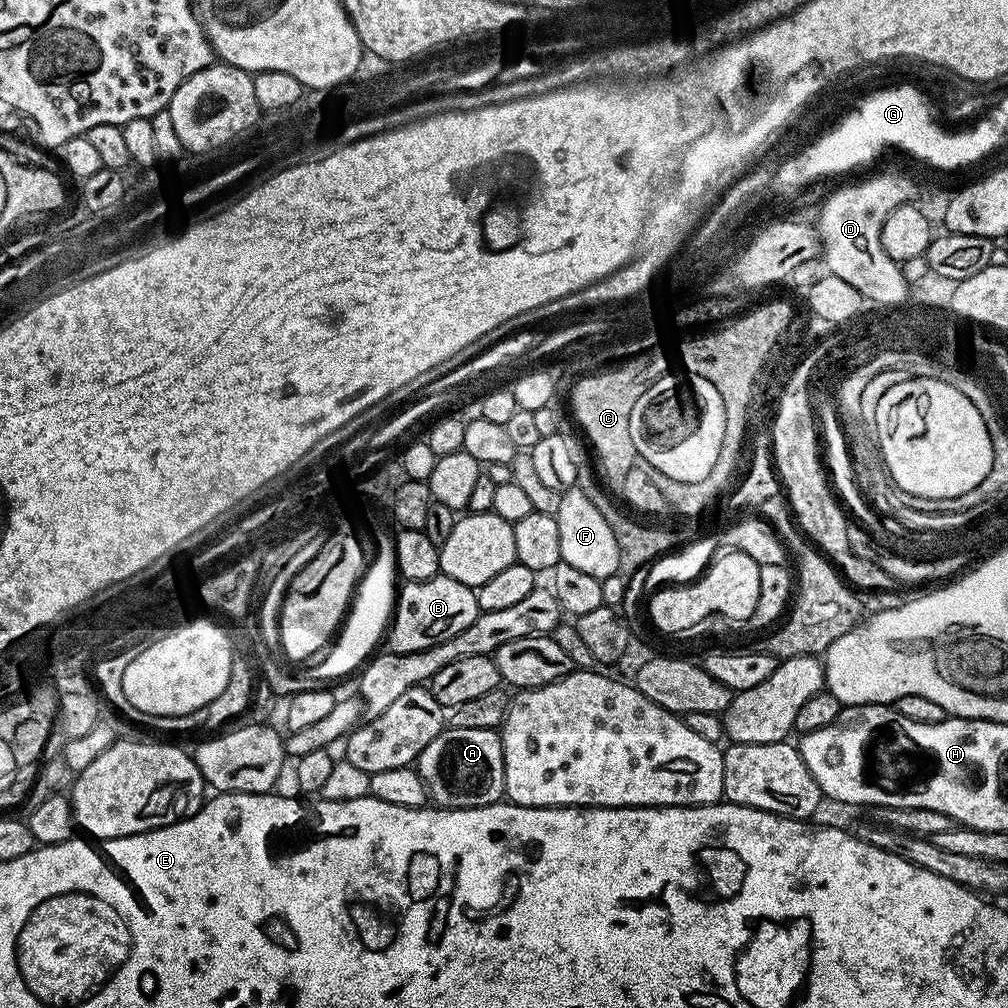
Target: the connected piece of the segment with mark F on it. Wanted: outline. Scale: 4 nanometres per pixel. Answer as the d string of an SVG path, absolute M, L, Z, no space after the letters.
M578 487L570 488L560 498L560 505L554 517L558 526L560 539L560 558L570 566L575 566L585 574L594 574L594 578L605 580L610 574L621 571L620 551L614 538L614 530L610 530L610 522L602 518L598 506L590 502L590 498Z

